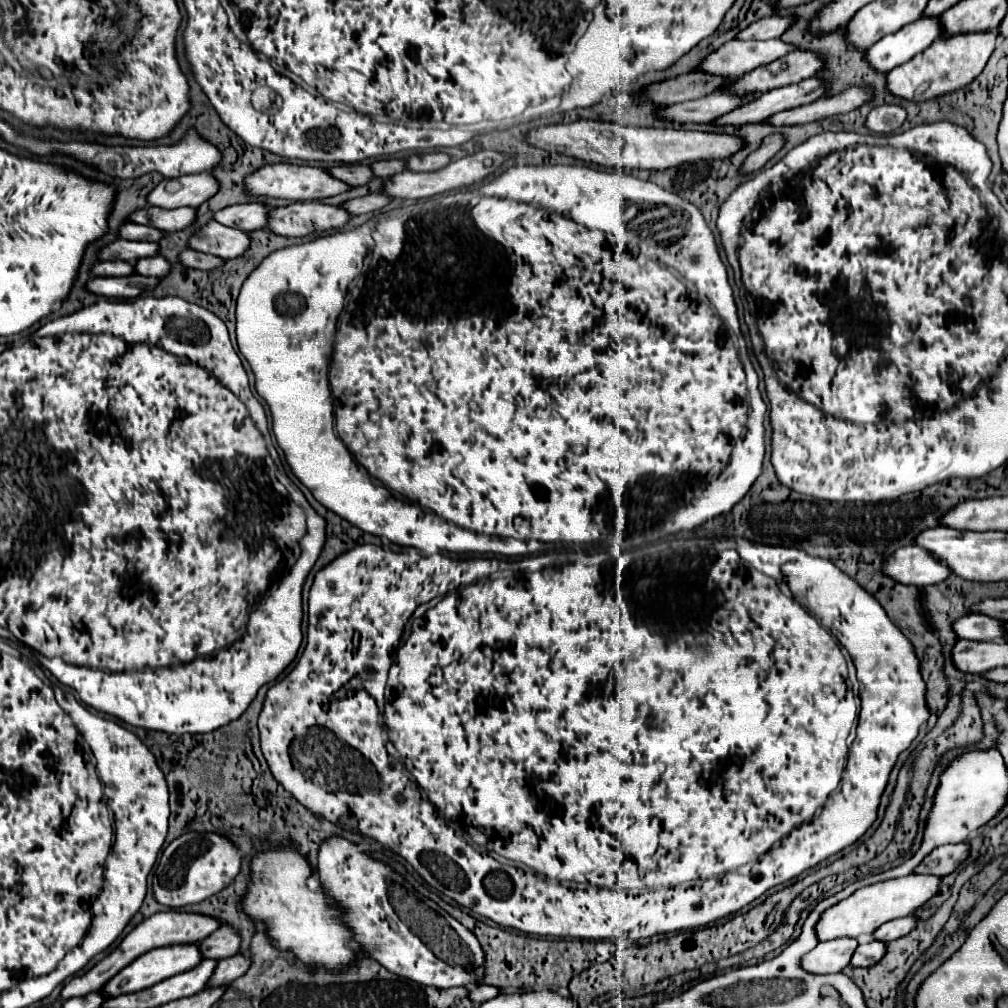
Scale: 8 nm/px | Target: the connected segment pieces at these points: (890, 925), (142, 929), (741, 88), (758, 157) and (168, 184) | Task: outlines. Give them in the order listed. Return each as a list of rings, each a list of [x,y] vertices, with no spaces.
[[[903,916],[903,918],[895,918],[891,922],[885,922],[877,932],[875,932],[875,938],[881,940],[881,942],[893,942],[901,936],[907,936],[915,926],[917,926],[919,918],[917,916]]]
[[[167,910],[167,912],[157,912],[149,918],[145,918],[141,924],[137,924],[123,940],[121,944],[109,954],[105,956],[99,964],[95,964],[89,972],[85,972],[83,976],[75,976],[69,984],[65,984],[65,988],[61,990],[61,996],[65,1000],[75,998],[75,996],[85,996],[89,992],[99,992],[115,974],[119,974],[125,966],[129,966],[135,958],[139,958],[141,954],[153,950],[153,948],[161,948],[161,946],[169,946],[169,944],[201,944],[211,932],[215,932],[221,926],[221,920],[213,918],[213,916],[205,916],[205,914],[195,914],[195,912],[177,912],[177,910]]]
[[[797,50],[783,58],[777,58],[765,66],[755,68],[753,72],[737,78],[729,88],[735,94],[747,92],[769,92],[773,88],[781,88],[787,84],[801,82],[805,78],[817,76],[819,68],[823,68],[823,60],[815,56],[811,50]]]
[[[773,132],[771,136],[765,136],[763,144],[745,160],[743,172],[753,172],[753,170],[763,168],[763,164],[771,160],[783,146],[785,146],[785,136],[781,132]]]
[[[211,172],[189,174],[179,178],[163,178],[153,192],[147,196],[151,206],[159,208],[179,208],[179,206],[199,206],[203,200],[215,196],[219,184]]]

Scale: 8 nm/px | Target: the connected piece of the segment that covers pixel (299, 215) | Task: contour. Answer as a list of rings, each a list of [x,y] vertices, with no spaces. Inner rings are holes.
[[[295,202],[275,208],[267,228],[281,236],[307,236],[313,232],[341,228],[351,214],[343,206],[329,206],[321,202]]]

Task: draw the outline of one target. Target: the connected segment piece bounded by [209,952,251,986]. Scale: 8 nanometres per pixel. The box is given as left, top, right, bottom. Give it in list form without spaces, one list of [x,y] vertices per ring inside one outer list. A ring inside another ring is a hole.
[[[235,954],[229,958],[219,960],[217,970],[213,972],[209,986],[221,986],[221,984],[231,984],[233,980],[237,980],[239,976],[243,976],[247,972],[247,968],[251,966],[251,958],[245,954]]]

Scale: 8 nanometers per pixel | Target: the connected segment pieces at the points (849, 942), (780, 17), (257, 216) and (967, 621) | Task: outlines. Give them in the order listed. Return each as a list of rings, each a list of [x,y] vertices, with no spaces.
[[[835,938],[829,942],[819,942],[811,952],[803,956],[801,966],[813,974],[839,972],[849,964],[855,948],[855,938]]]
[[[771,14],[767,18],[761,18],[747,26],[737,38],[739,40],[771,40],[781,38],[783,32],[797,22],[795,14]]]
[[[259,200],[243,202],[243,204],[235,204],[235,206],[227,206],[227,208],[219,210],[215,214],[215,220],[219,220],[225,226],[231,226],[231,228],[253,232],[253,230],[263,228],[263,220],[267,220],[267,208],[271,208],[271,206],[267,206],[265,202],[259,202]]]
[[[971,614],[963,616],[955,622],[955,634],[959,638],[967,640],[983,640],[983,642],[995,642],[995,640],[1007,640],[1007,634],[1003,632],[1003,620],[991,618],[987,614]]]

